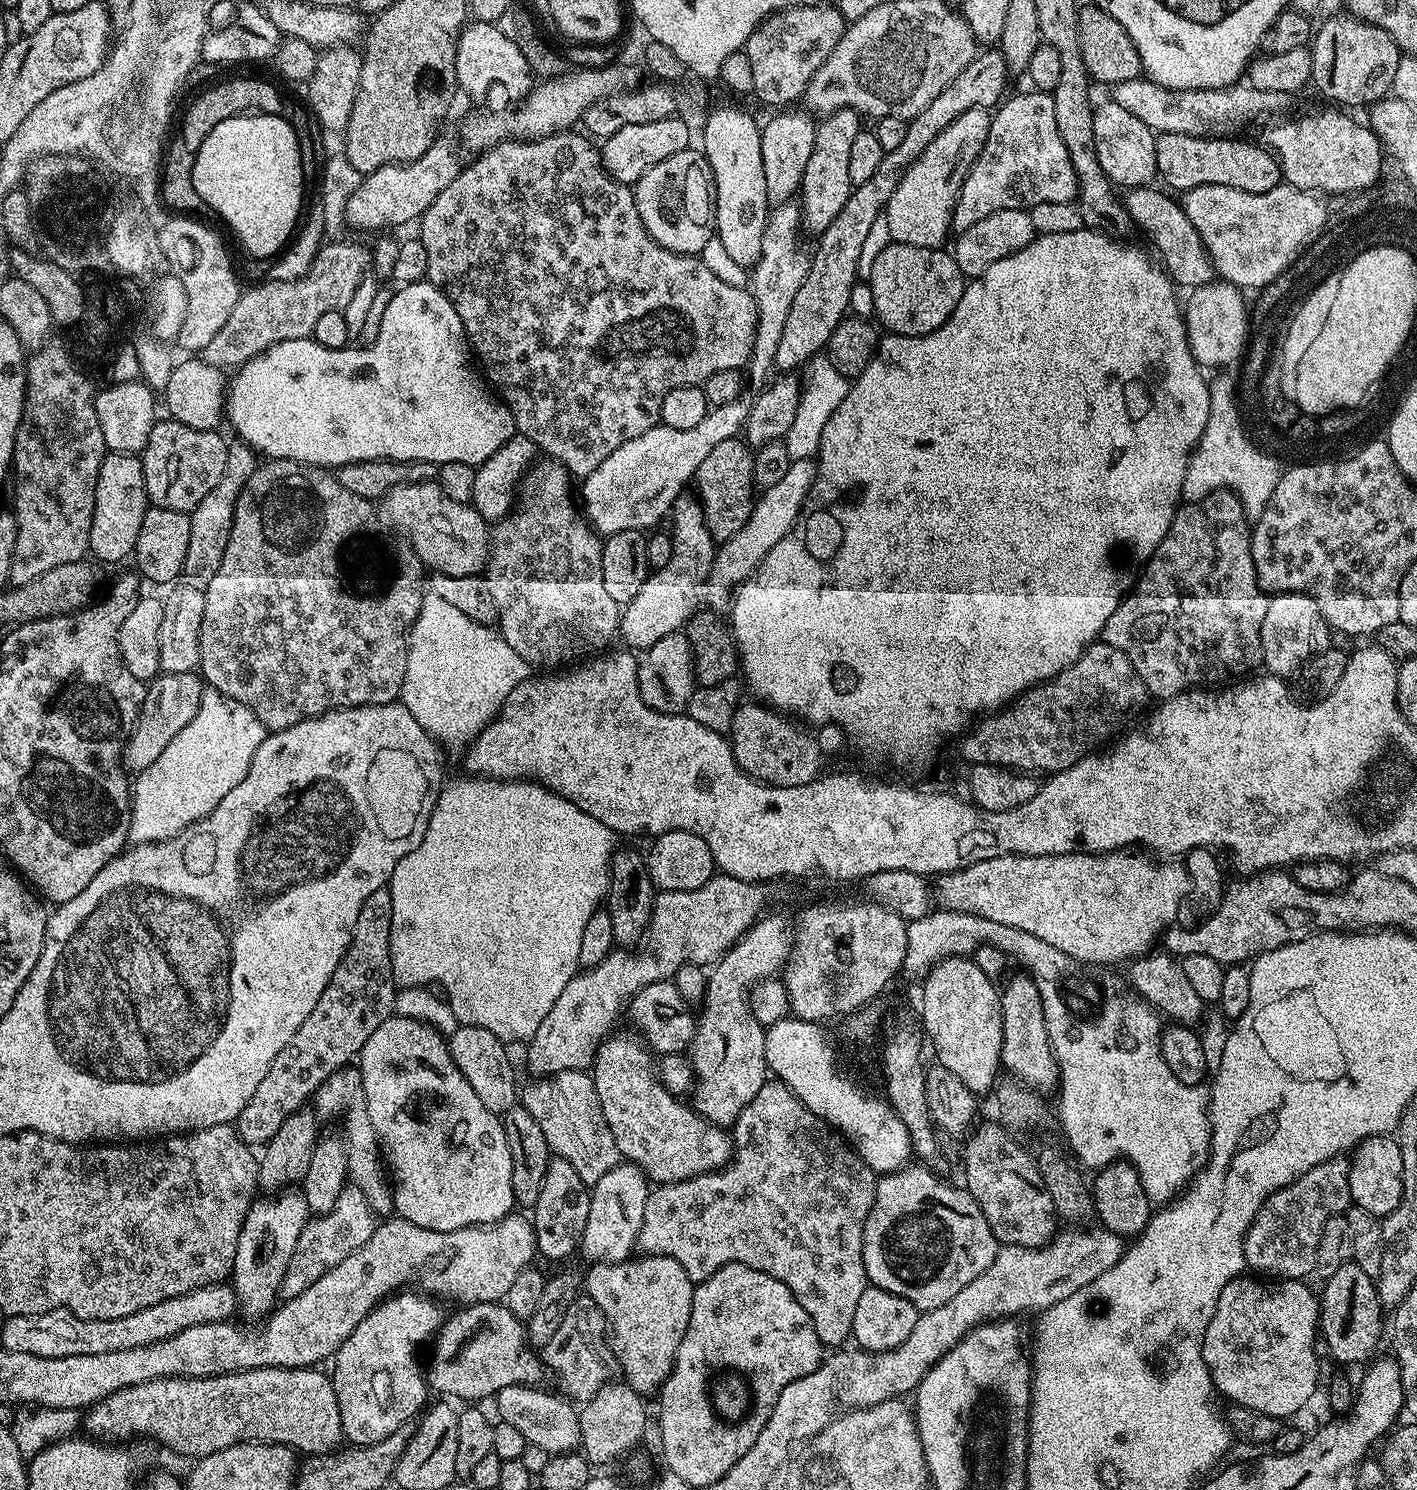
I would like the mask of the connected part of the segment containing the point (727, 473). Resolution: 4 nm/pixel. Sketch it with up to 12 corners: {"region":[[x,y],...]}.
{"region":[[714,446],[694,477],[713,540],[746,526],[758,499],[753,449]]}

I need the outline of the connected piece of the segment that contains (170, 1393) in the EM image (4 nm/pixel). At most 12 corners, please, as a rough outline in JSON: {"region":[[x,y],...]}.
{"region":[[251,1368],[123,1388],[83,1413],[104,1442],[199,1458],[235,1444],[335,1452],[331,1375]]}

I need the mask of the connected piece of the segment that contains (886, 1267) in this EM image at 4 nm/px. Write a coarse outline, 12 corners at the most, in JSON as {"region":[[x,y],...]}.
{"region":[[924,1166],[881,1175],[871,1287],[921,1314],[1002,1246],[978,1202]]}

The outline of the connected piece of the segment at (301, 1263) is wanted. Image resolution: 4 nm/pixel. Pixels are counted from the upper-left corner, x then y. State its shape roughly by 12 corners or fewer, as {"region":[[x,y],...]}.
{"region":[[354,1186],[302,1230],[289,1300],[370,1242],[378,1217]]}

